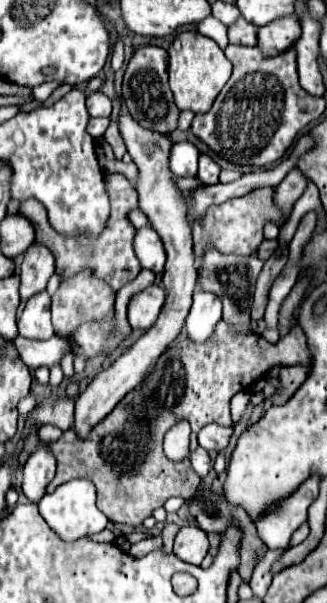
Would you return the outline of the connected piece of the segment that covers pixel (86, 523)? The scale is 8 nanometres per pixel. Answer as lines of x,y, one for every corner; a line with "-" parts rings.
74,479
74,481
62,483
54,493
46,493
40,499
38,509
40,509
40,515
44,517
44,521
64,541
76,541
80,537
88,537
92,533
100,533
108,525
108,519
96,507
96,487
88,479

